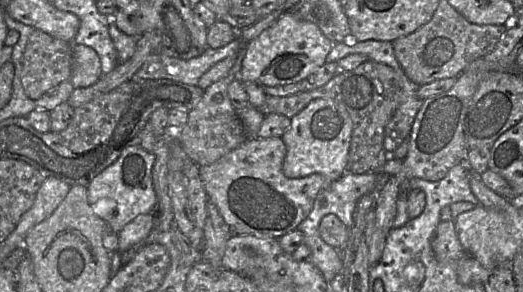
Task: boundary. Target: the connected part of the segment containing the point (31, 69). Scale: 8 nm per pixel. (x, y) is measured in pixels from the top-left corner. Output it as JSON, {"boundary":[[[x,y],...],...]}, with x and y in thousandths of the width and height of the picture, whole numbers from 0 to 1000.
{"boundary":[[[65,99],[55,123],[44,195],[42,291],[48,322],[63,346],[76,339],[138,257],[138,151]]]}

